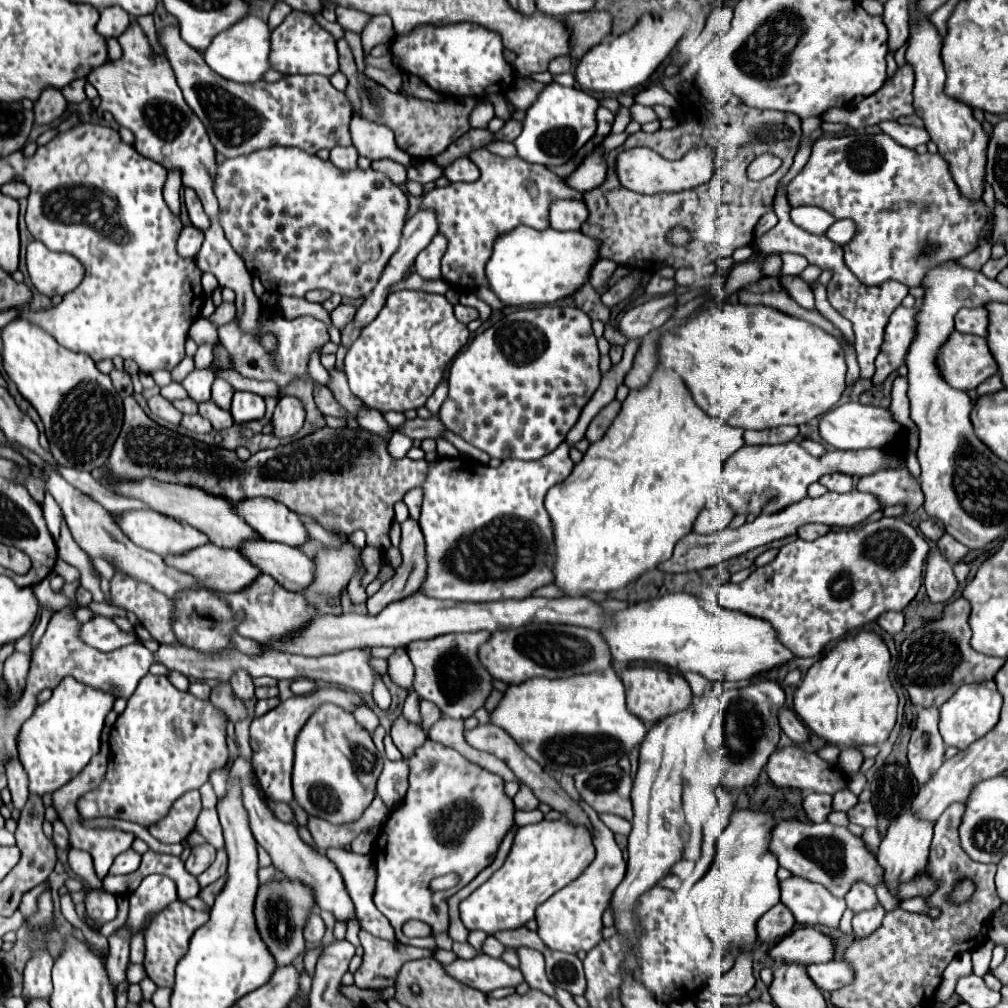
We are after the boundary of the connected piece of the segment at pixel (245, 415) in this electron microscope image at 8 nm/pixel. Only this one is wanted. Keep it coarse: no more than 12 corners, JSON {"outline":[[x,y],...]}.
{"outline":[[236,391],[230,413],[238,425],[264,417],[264,399]]}

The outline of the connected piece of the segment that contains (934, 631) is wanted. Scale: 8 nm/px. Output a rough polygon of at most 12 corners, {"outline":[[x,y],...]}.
{"outline":[[960,597],[900,647],[914,705],[946,703],[990,681],[1004,659],[970,647]]}

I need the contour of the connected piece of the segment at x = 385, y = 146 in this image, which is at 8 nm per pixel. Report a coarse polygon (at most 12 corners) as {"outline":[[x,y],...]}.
{"outline":[[354,115],[352,143],[368,159],[390,157],[406,167],[412,157],[396,147],[388,127]]}

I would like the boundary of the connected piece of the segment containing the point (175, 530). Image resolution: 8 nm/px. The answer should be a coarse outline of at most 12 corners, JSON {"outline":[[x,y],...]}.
{"outline":[[146,509],[116,517],[124,535],[158,555],[186,553],[208,537]]}

